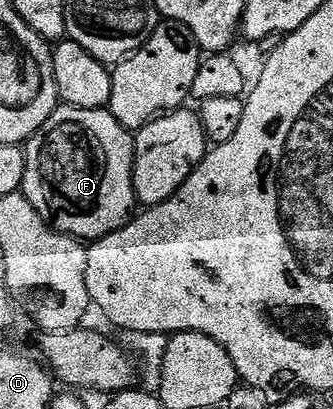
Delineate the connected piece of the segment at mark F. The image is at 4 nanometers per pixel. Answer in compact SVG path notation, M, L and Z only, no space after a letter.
M56 108L38 134L26 141L25 151L27 165L21 191L55 231L94 242L132 220L137 208L133 186L135 137L107 108Z

